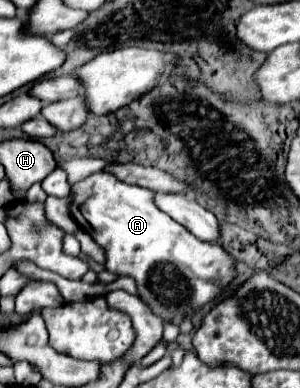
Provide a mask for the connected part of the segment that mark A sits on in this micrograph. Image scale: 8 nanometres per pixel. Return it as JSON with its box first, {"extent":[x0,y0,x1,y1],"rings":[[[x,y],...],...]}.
{"extent":[71,172,237,324],"rings":[[[99,172],[77,182],[71,188],[71,194],[75,196],[71,204],[71,214],[75,222],[79,224],[79,228],[89,232],[89,236],[93,236],[93,240],[101,248],[105,248],[105,254],[107,254],[105,268],[113,274],[133,276],[137,282],[139,298],[149,298],[143,302],[151,308],[155,316],[163,320],[163,324],[165,322],[179,324],[185,316],[191,316],[191,308],[203,308],[207,302],[221,296],[235,280],[237,268],[235,268],[233,256],[221,244],[197,240],[191,232],[187,232],[187,228],[183,228],[171,216],[161,212],[155,206],[153,190],[131,186],[111,176],[109,172]]]}

